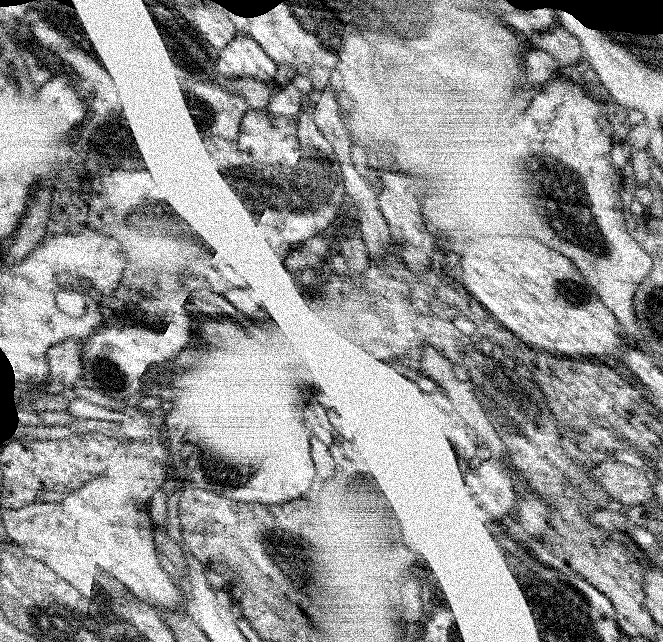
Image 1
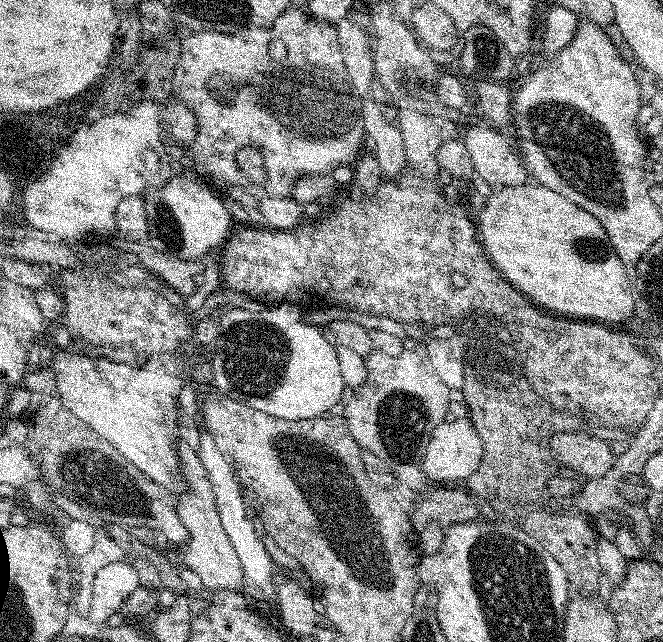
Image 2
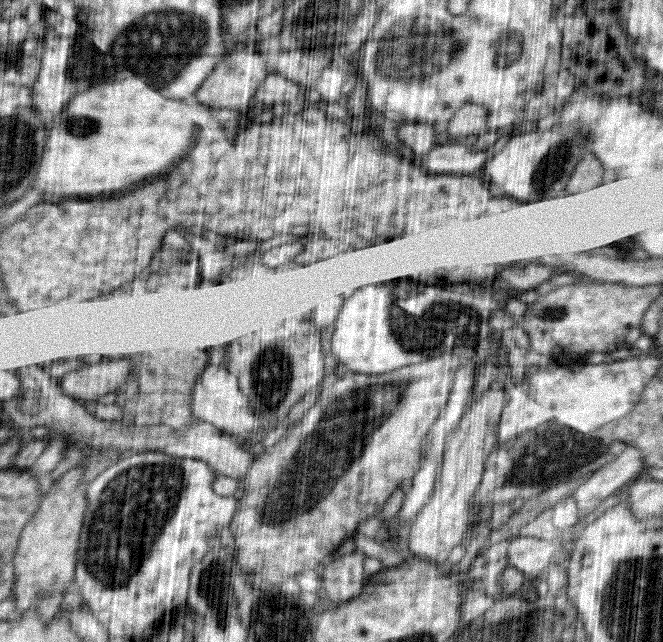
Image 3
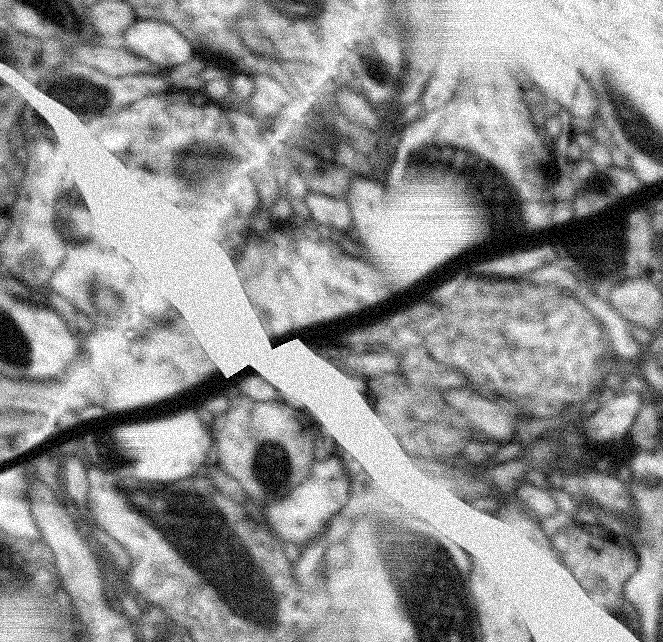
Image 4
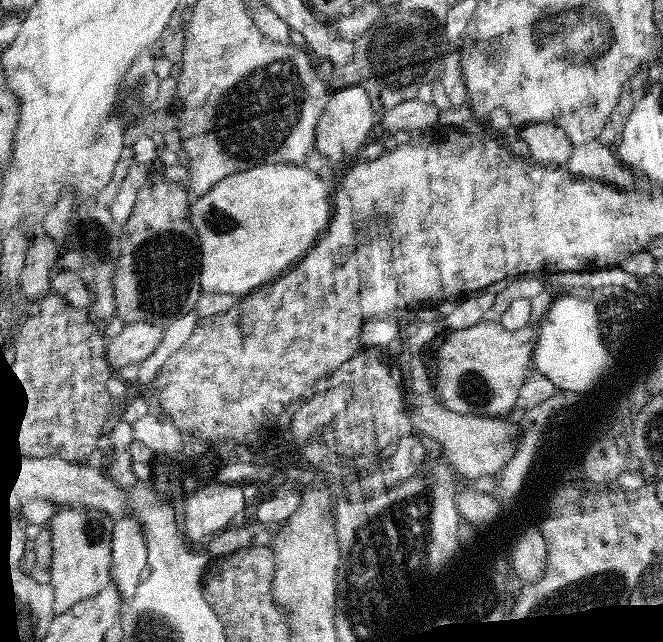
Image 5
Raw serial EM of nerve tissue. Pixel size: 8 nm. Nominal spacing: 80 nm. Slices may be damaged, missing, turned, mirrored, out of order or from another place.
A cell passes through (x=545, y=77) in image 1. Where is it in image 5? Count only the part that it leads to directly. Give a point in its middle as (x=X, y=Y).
(x=267, y=23)

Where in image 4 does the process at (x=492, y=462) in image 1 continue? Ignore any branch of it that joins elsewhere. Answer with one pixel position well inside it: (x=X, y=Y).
(x=300, y=519)

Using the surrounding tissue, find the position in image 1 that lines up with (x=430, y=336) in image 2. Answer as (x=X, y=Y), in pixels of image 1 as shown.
(x=449, y=380)

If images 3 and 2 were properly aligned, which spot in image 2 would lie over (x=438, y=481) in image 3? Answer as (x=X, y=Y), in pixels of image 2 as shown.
(x=215, y=514)

